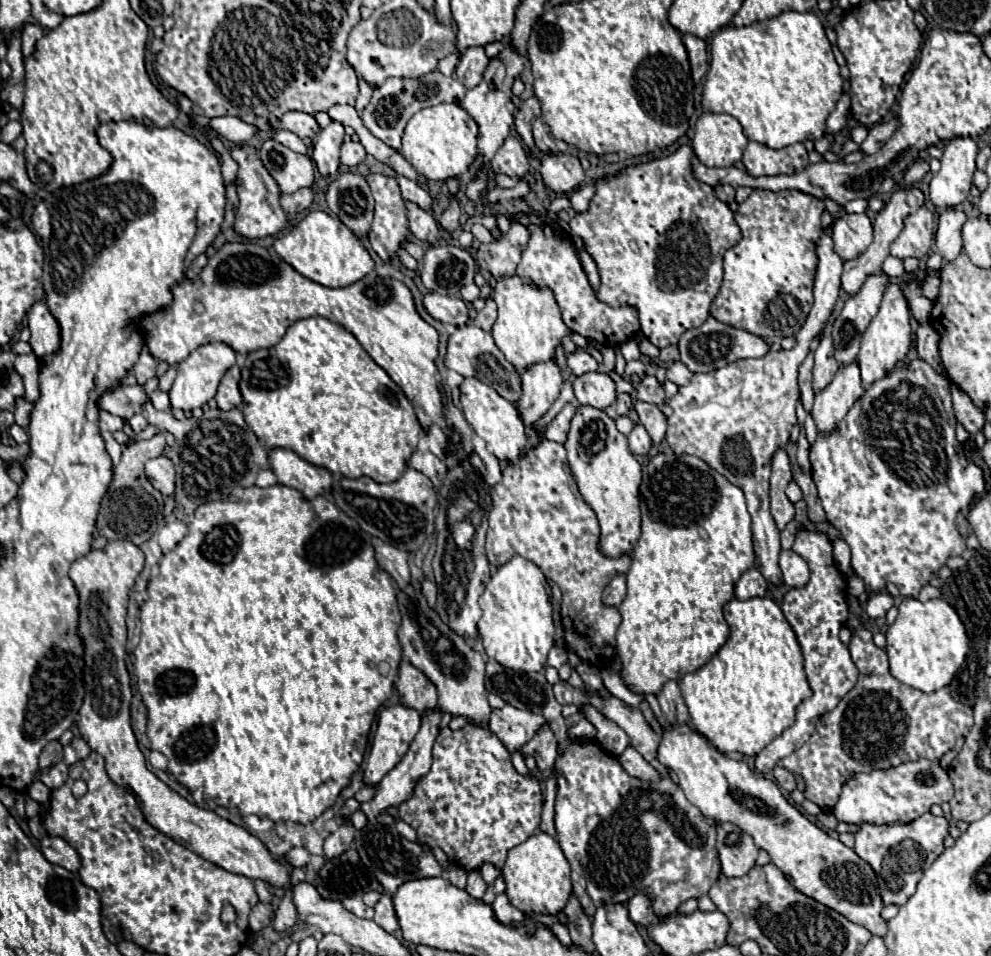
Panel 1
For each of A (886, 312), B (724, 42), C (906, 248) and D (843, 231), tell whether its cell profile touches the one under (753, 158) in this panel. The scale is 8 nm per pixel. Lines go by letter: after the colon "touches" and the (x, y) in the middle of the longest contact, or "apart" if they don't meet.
A: apart
B: touches (773, 147)
C: apart
D: apart

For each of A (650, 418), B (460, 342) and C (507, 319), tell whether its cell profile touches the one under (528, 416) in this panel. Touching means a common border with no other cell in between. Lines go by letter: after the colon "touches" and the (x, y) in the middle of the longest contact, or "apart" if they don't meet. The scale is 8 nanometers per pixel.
A: apart
B: touches (520, 387)
C: touches (537, 363)

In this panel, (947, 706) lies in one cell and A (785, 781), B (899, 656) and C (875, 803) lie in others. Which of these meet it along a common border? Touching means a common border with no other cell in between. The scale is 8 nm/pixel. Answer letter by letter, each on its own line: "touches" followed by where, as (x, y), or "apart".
A: touches (785, 768)
B: touches (905, 683)
C: touches (880, 769)

